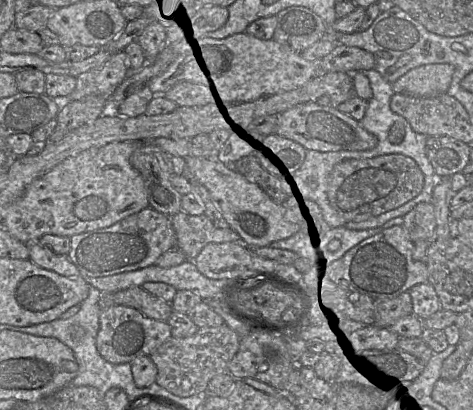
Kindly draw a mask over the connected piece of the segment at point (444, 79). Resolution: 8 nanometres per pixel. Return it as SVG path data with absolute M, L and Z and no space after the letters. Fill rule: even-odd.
M446 63L427 64L411 69L392 84L394 93L432 97L447 93L455 67Z

